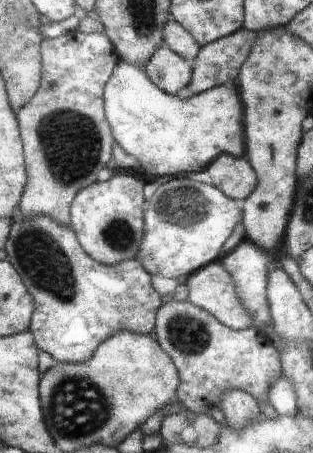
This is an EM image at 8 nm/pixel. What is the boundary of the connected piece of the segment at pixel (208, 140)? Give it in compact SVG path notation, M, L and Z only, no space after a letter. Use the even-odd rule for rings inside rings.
M123 59L114 69L114 74L106 86L106 115L113 127L115 142L119 146L135 156L143 168L153 166L159 177L177 176L187 172L202 171L211 160L217 160L222 154L230 154L235 158L245 156L246 142L243 142L243 106L239 100L239 94L235 92L236 85L227 88L227 85L219 85L209 90L186 94L187 98L179 98L180 95L170 95L156 87L141 65L134 65Z

